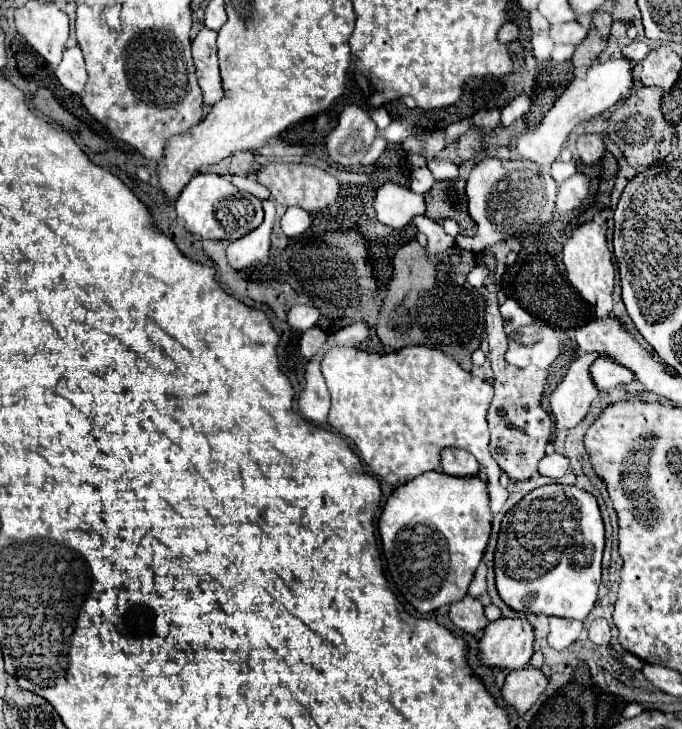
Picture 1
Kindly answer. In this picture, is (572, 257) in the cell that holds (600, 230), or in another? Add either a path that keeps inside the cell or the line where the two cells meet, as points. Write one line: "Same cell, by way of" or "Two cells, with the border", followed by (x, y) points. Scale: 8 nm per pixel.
Same cell, by way of (583, 239)

